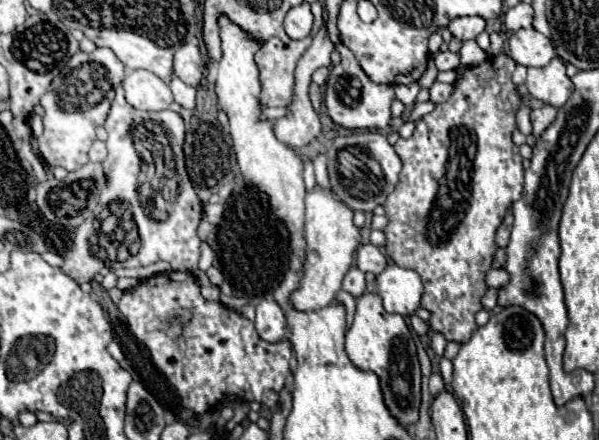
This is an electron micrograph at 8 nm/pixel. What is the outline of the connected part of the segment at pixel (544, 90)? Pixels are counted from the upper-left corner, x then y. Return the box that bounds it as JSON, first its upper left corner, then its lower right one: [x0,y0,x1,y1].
[525,57,573,107]

